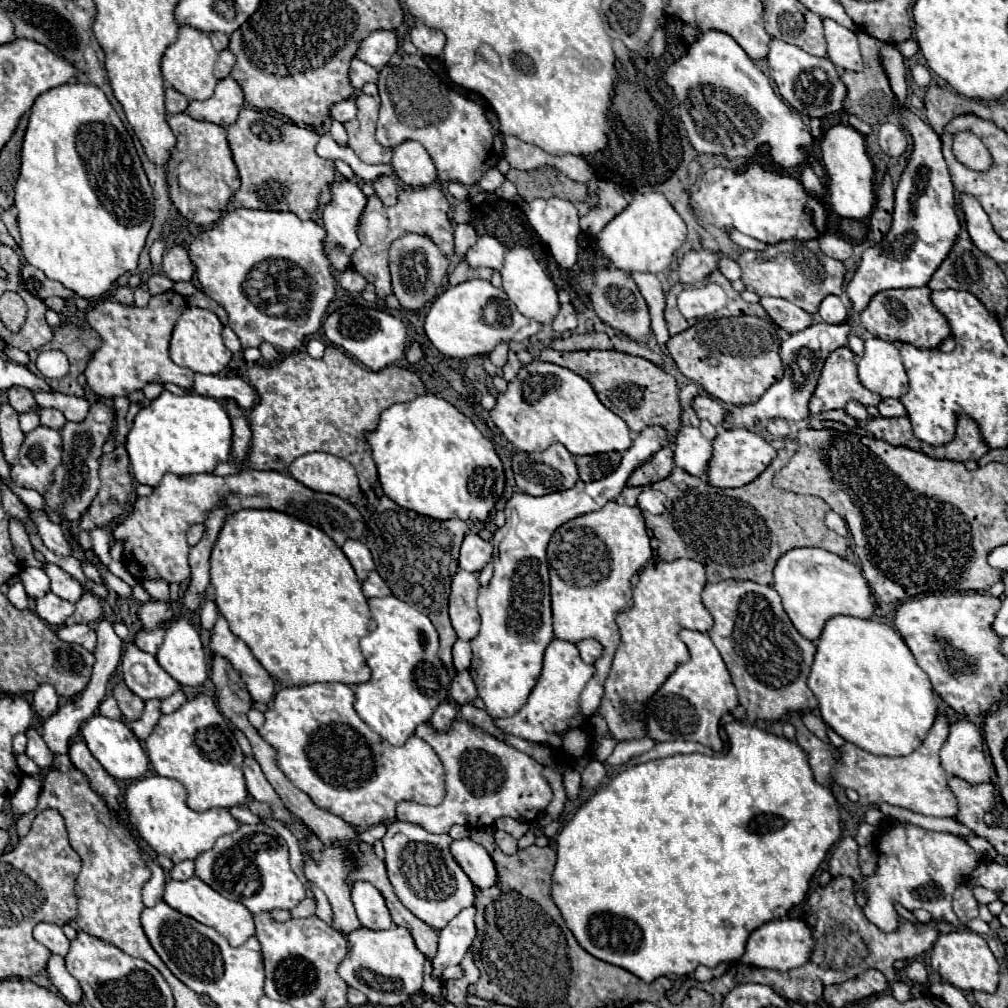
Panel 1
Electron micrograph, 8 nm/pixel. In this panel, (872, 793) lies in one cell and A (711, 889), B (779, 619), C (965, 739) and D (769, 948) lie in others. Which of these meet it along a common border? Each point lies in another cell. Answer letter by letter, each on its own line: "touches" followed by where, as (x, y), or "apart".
A: touches (810, 766)
B: touches (792, 714)
C: touches (942, 764)
D: apart

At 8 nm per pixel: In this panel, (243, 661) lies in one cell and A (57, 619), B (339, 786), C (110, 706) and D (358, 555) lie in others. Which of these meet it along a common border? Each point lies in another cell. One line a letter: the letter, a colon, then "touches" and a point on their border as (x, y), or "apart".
A: apart
B: touches (273, 697)
C: apart
D: apart

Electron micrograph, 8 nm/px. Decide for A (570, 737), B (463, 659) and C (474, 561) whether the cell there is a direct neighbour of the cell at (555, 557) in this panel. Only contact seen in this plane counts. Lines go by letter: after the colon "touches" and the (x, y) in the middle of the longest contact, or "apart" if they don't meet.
A: touches (580, 694)
B: apart
C: apart

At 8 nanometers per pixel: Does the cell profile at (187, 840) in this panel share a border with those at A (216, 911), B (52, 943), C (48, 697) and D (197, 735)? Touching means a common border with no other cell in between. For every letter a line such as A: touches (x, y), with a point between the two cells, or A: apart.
A: apart
B: apart
C: apart
D: touches (187, 794)

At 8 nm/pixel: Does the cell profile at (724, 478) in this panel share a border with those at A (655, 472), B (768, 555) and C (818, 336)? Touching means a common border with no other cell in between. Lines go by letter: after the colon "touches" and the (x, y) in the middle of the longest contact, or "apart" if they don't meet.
A: apart
B: touches (741, 485)
C: touches (738, 426)

